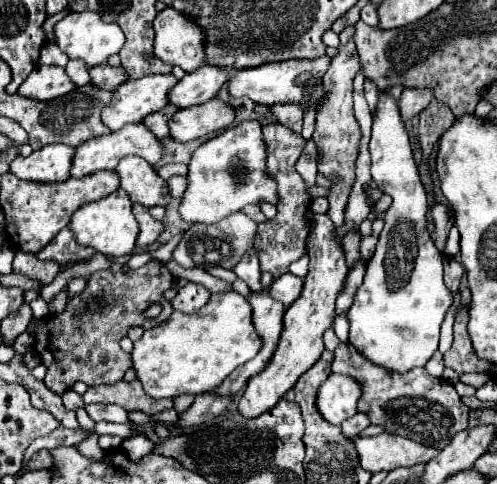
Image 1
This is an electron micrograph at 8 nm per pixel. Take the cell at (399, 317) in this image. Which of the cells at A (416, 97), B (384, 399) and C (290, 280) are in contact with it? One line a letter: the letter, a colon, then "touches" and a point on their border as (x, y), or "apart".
A: touches (399, 112)
B: touches (378, 365)
C: apart

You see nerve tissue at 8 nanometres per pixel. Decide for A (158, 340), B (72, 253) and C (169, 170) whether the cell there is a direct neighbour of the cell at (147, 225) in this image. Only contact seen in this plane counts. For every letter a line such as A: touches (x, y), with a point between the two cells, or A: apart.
A: apart
B: apart
C: apart

